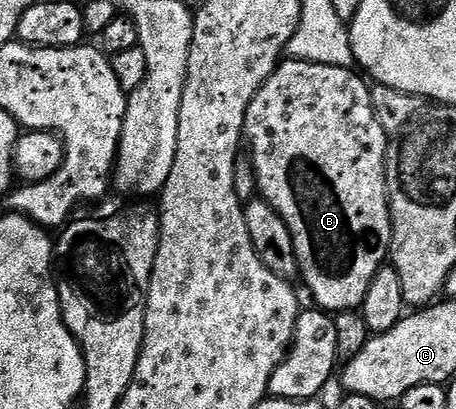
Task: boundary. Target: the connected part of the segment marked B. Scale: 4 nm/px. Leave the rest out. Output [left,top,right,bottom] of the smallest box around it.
[244,60,406,334]

